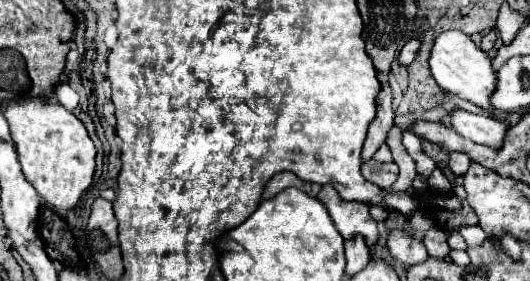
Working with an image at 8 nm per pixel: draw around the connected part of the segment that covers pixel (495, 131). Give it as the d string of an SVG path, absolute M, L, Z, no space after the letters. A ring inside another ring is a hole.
M455 108L451 112L451 128L463 138L469 138L477 144L485 144L493 148L501 146L503 136L507 132L507 128L499 120L489 116L477 116L461 108Z

